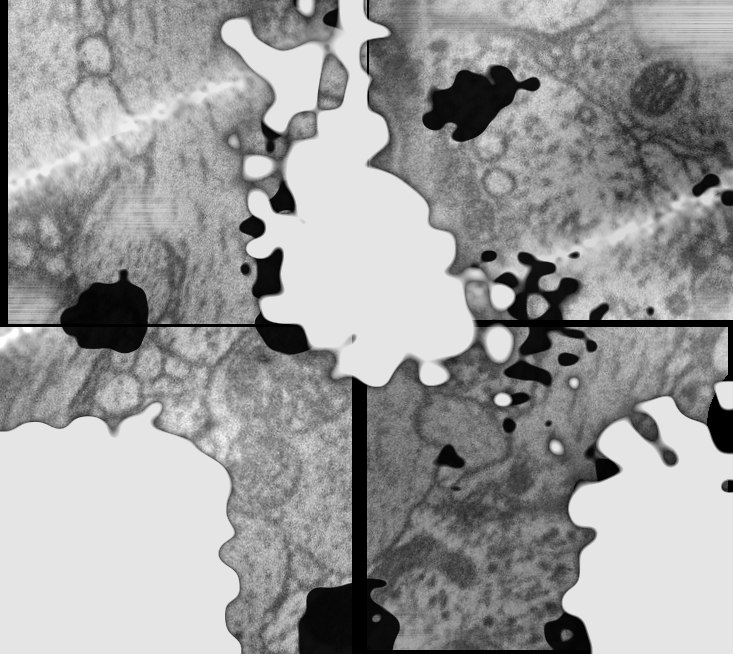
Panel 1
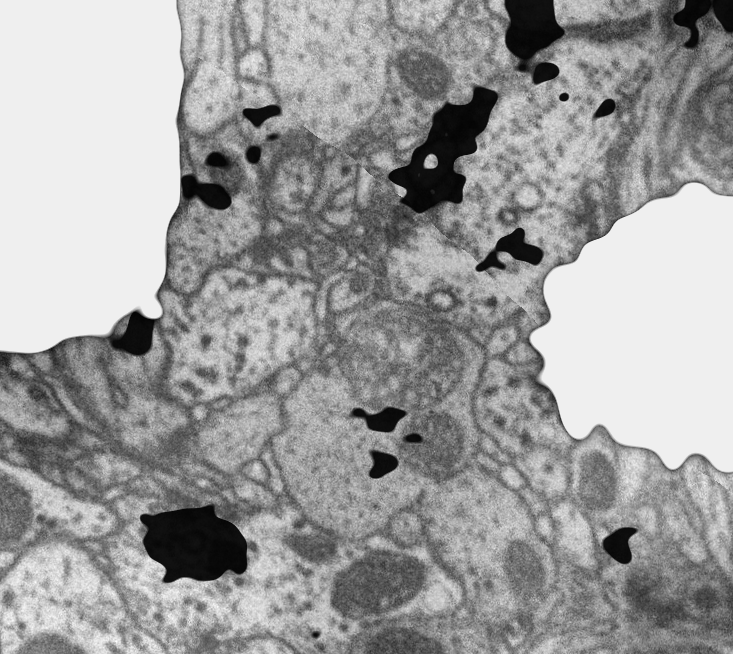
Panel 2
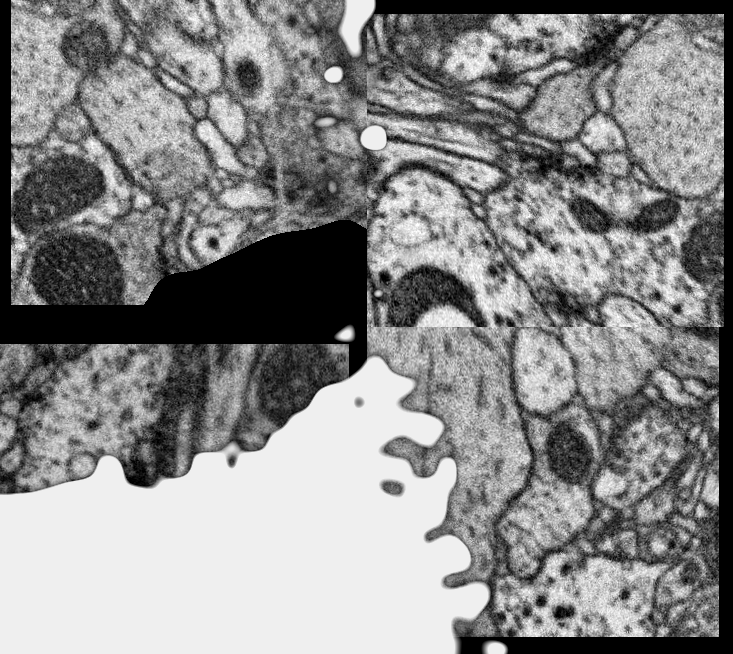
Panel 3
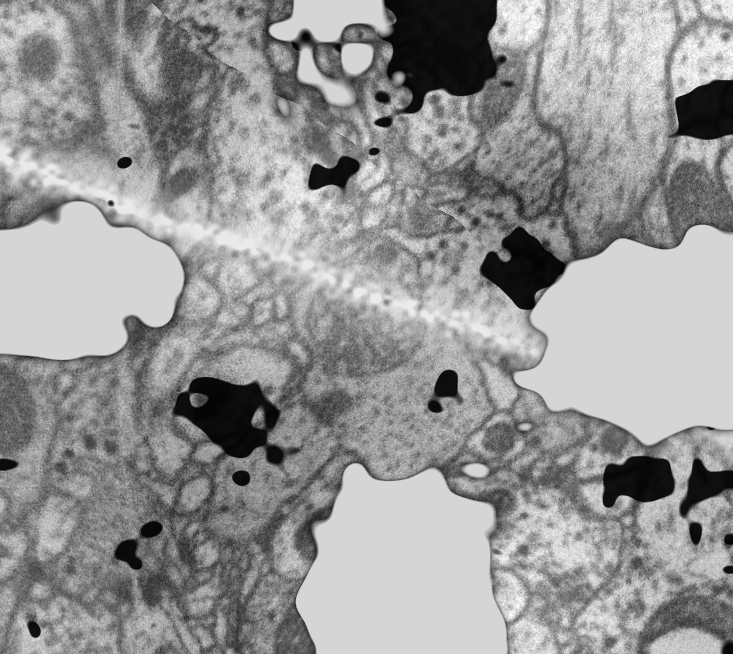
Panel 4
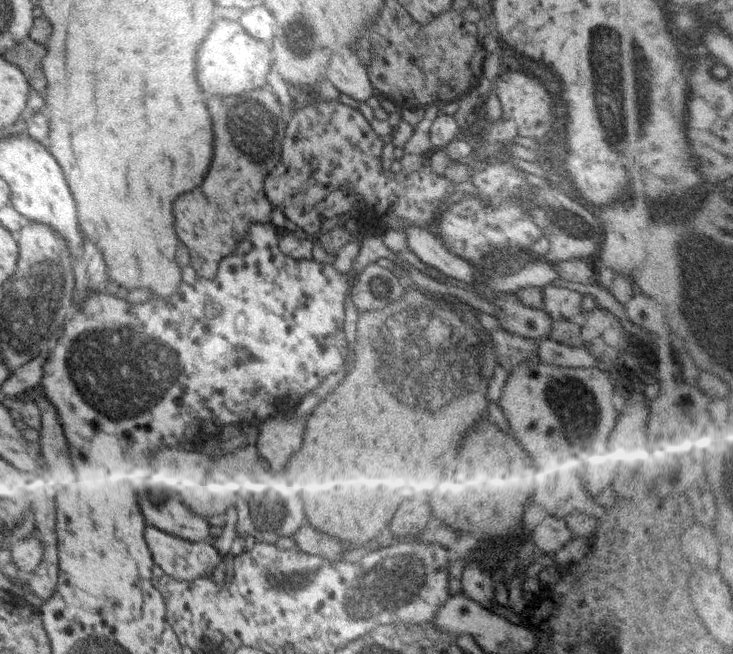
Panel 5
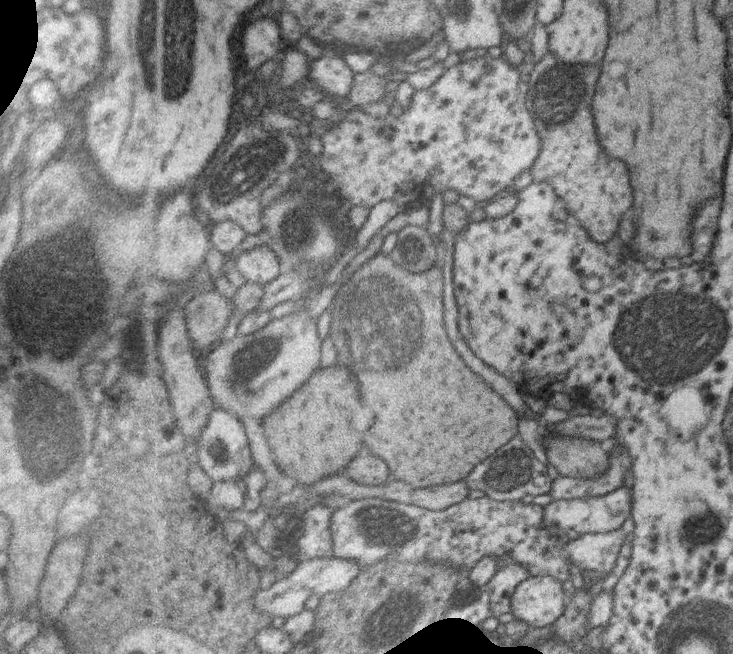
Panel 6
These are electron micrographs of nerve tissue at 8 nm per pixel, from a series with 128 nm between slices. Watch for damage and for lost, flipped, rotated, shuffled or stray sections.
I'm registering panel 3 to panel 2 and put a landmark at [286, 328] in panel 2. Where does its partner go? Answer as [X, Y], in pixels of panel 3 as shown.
[622, 619]

